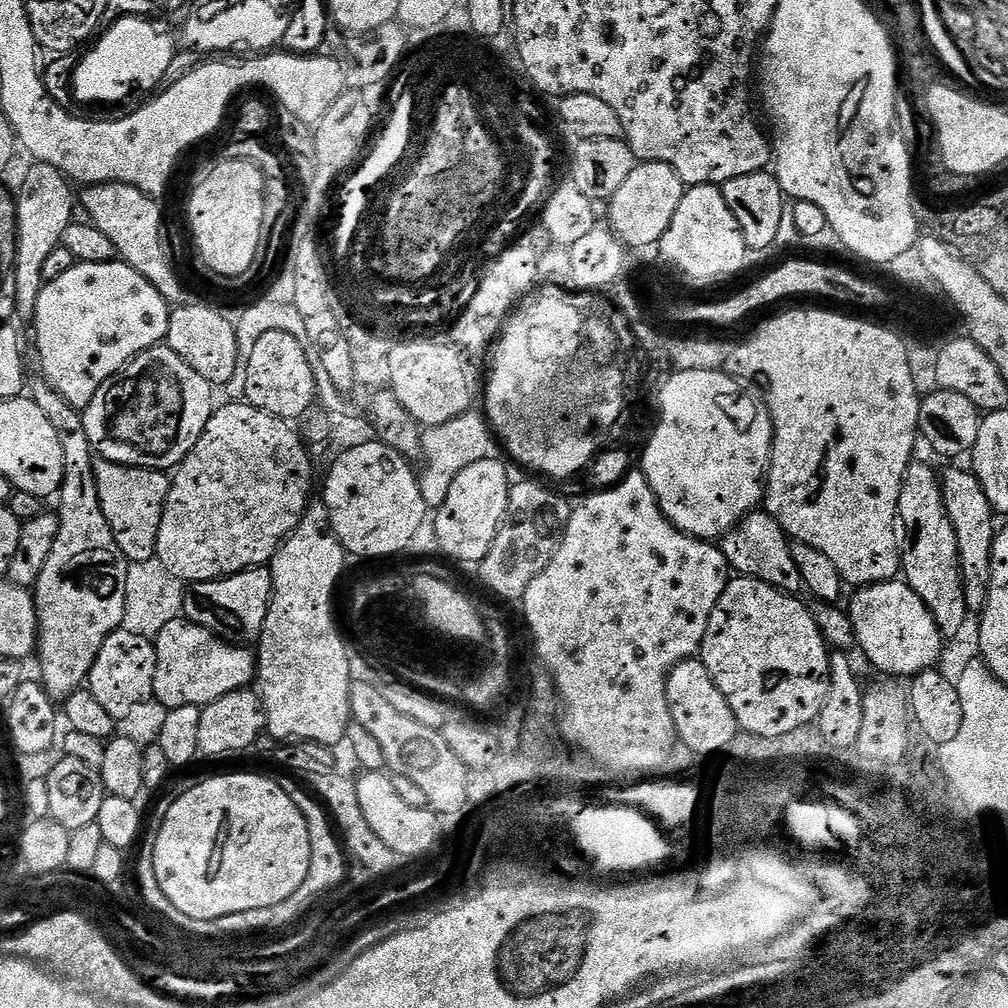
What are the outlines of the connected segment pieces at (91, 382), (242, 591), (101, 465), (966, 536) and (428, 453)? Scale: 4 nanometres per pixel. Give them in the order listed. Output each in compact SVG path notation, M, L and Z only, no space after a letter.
M111 260L105 264L76 263L62 278L47 281L40 289L38 306L30 327L36 331L36 356L40 359L43 379L55 392L62 394L70 406L83 410L98 394L98 386L118 374L140 352L157 347L168 335L169 301L138 270Z
M268 566L247 568L245 572L235 572L232 576L223 576L220 580L207 580L201 584L188 584L184 590L183 619L191 624L210 630L222 640L237 646L248 646L259 637L264 628L268 604L272 600L272 569Z
M97 459L94 478L102 514L106 514L106 522L110 522L110 530L114 534L114 542L118 542L118 550L122 550L122 554L131 563L155 560L156 539L168 501L169 477L155 468L131 468Z
M948 468L942 472L940 489L944 495L946 514L954 526L958 542L960 581L964 584L966 606L969 613L979 614L983 612L988 597L988 583L992 573L992 543L996 541L998 523L996 524L997 517L990 506L990 498L986 498L982 490L982 482L978 482L975 472L964 468Z
M460 417L438 427L427 428L421 433L421 453L424 468L419 471L419 488L422 490L423 501L430 510L440 508L450 492L450 484L457 474L470 465L483 459L482 448L489 446L489 429L480 417Z

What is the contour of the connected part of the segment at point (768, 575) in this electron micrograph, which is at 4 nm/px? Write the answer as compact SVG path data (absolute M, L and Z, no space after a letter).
M757 510L748 513L724 535L718 547L723 550L728 567L733 573L766 582L779 592L796 594L801 591L800 575L798 566L794 566L790 538L782 530L780 523L767 512Z

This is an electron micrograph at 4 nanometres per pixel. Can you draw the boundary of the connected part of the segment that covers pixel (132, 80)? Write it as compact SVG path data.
M137 20L120 22L110 34L97 39L95 51L76 75L76 93L83 100L125 100L132 94L132 88L153 91L178 51L170 35Z

